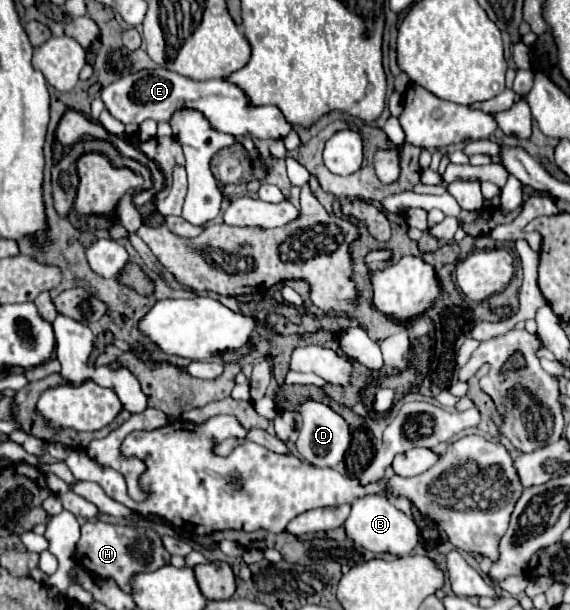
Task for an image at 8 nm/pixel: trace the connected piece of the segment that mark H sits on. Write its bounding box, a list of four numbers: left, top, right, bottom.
[75,521,169,593]

